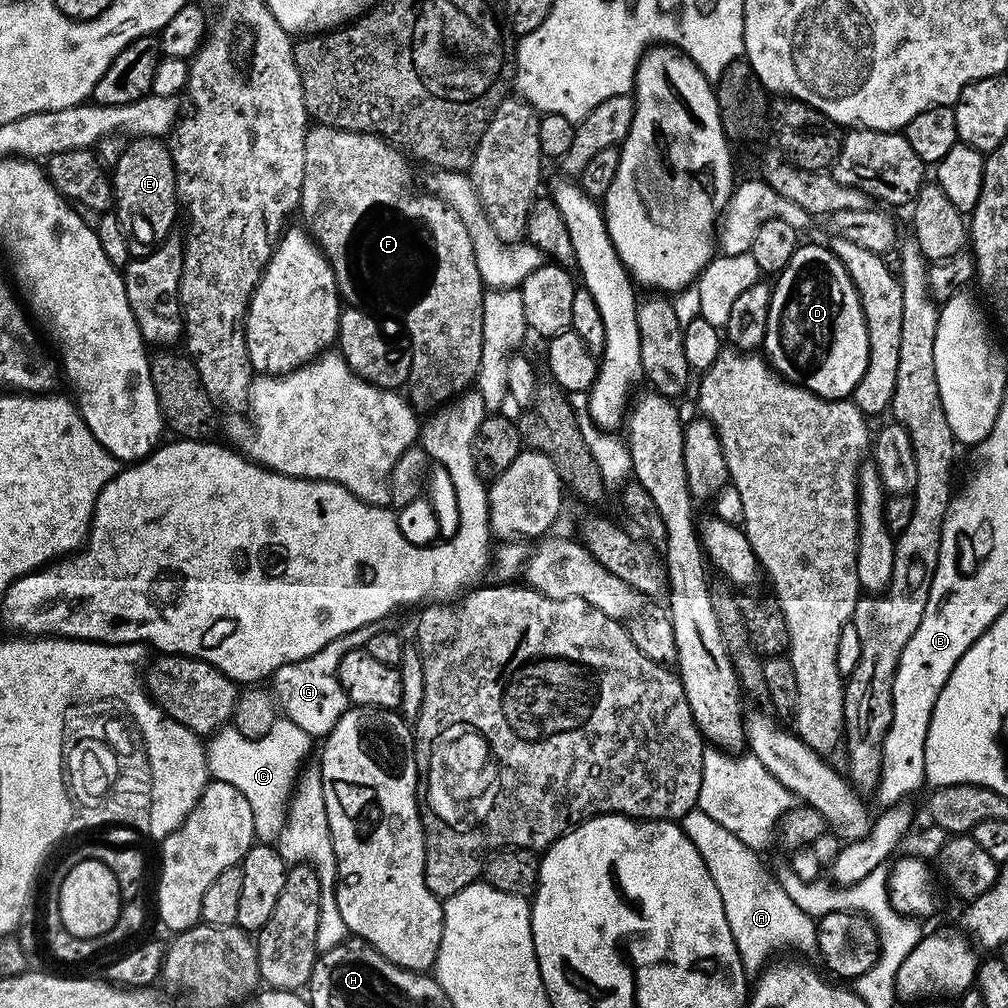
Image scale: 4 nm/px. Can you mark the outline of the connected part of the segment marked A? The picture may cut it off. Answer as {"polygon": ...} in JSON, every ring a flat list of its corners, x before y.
{"polygon":[[699,810,687,812,682,827,698,854,702,854,702,862,706,862,718,894,722,894,726,922,730,922,730,934,734,934,734,946,738,946,745,972,756,974,765,967,764,948,780,948,783,944,792,948,816,948,817,921,794,904,773,873,760,865,756,857,759,855,753,849,747,848,726,826,718,826,714,818]]}

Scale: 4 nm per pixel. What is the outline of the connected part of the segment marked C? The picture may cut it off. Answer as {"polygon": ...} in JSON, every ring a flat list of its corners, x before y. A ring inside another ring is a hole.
{"polygon":[[287,718,277,719,273,728,269,730,267,737,261,740,244,737,235,730,220,730,207,741,206,766,215,779,234,786,244,795,246,802,250,802,252,817,256,823,255,835,260,838,276,838,279,837,286,819,286,801,289,799,302,771,300,763,307,758,312,744,314,744,313,737]]}

